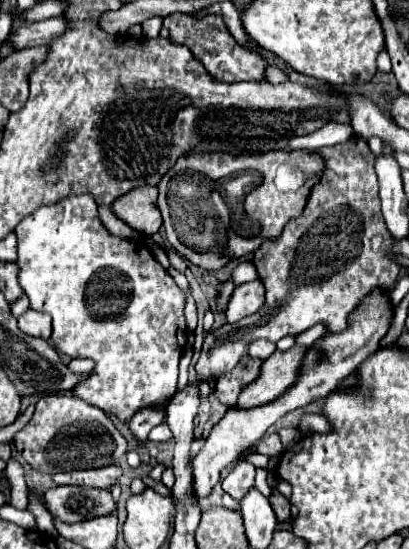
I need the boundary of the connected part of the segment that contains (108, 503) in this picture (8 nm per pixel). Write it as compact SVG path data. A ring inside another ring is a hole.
M56 487L46 491L46 505L52 515L66 523L94 519L116 511L116 501L108 489Z

